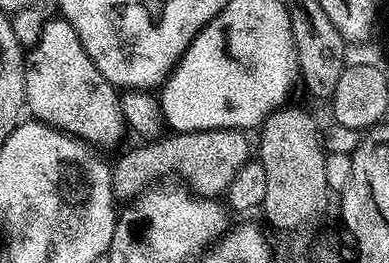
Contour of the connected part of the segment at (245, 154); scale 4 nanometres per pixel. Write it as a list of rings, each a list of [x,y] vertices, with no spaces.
[[[194,130],[184,134],[171,132],[162,138],[135,144],[139,146],[125,151],[111,166],[116,199],[134,200],[170,174],[176,174],[192,195],[218,199],[226,195],[238,170],[252,157],[253,146],[247,143],[247,137],[242,130]]]

